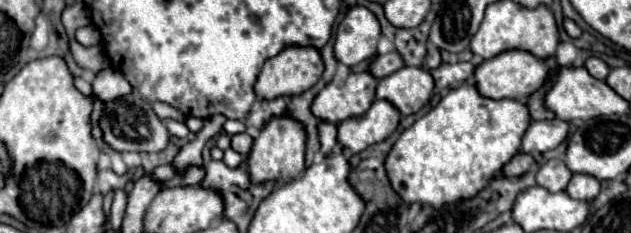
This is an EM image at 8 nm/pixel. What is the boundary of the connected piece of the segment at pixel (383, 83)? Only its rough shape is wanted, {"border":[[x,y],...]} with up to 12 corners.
{"border":[[424,67],[378,81],[376,99],[402,115],[420,111],[434,89]]}

